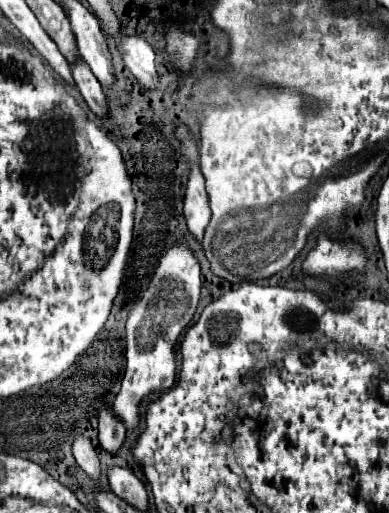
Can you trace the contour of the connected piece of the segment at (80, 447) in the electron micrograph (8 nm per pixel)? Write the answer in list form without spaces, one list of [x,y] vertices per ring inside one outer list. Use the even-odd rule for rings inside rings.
[[[78,439],[74,441],[74,457],[76,457],[76,463],[84,469],[84,473],[92,479],[92,481],[100,481],[102,477],[102,471],[100,471],[100,461],[98,461],[98,455],[96,455],[96,449],[92,447],[92,443],[88,439]]]

